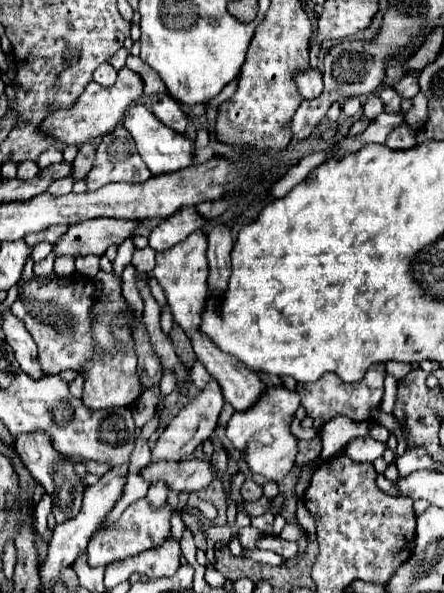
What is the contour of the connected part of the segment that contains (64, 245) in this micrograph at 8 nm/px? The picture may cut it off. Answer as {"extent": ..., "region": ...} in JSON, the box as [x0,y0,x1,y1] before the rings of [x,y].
{"extent":[54,218,136,256],"region":[[[94,218],[80,222],[80,226],[68,226],[64,238],[54,244],[56,256],[102,256],[110,244],[122,244],[132,236],[136,222],[114,220],[114,218]]]}

